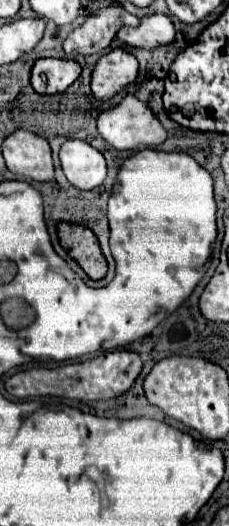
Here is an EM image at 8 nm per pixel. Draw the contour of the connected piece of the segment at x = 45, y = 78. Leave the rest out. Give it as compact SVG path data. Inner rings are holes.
M37 59L31 69L31 85L37 93L55 95L63 93L81 73L73 59Z

